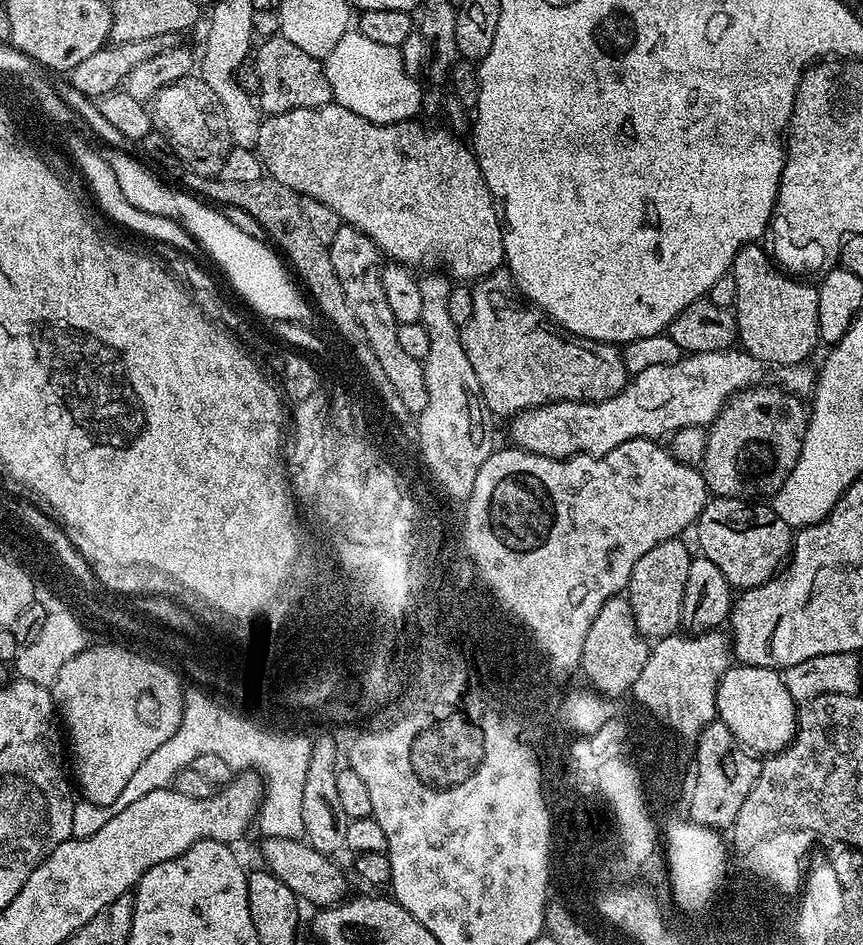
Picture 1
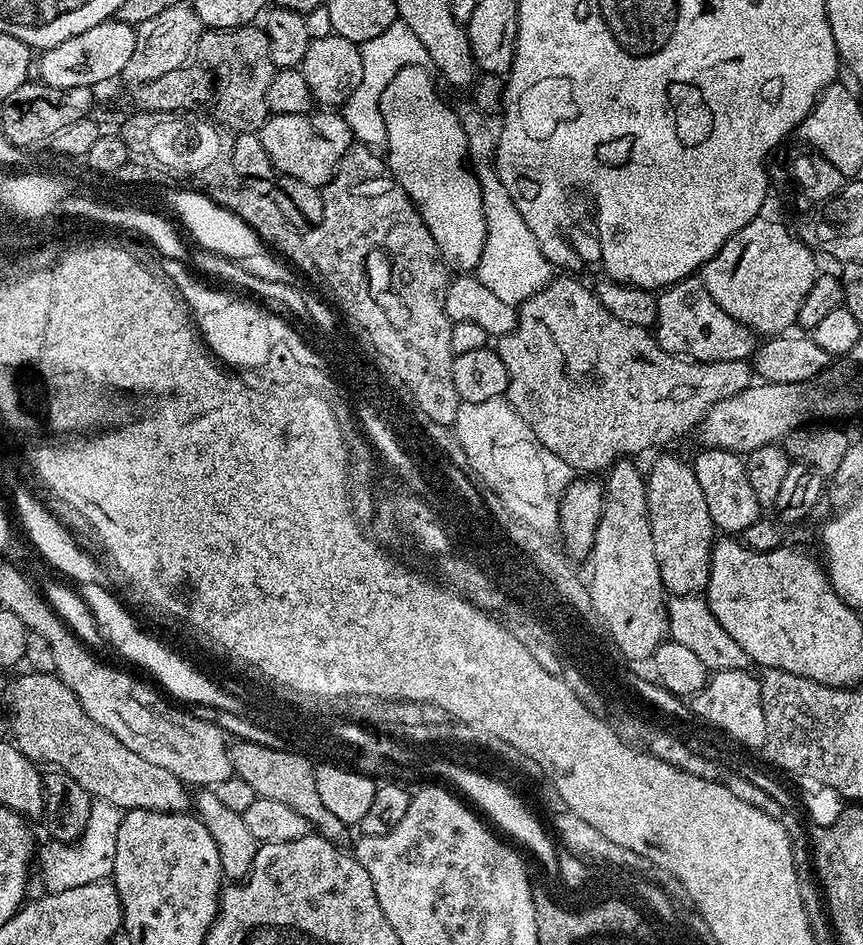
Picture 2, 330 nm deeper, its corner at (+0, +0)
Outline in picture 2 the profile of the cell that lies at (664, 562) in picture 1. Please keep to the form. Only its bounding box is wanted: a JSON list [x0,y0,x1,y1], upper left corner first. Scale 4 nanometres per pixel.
[646,456,718,596]

